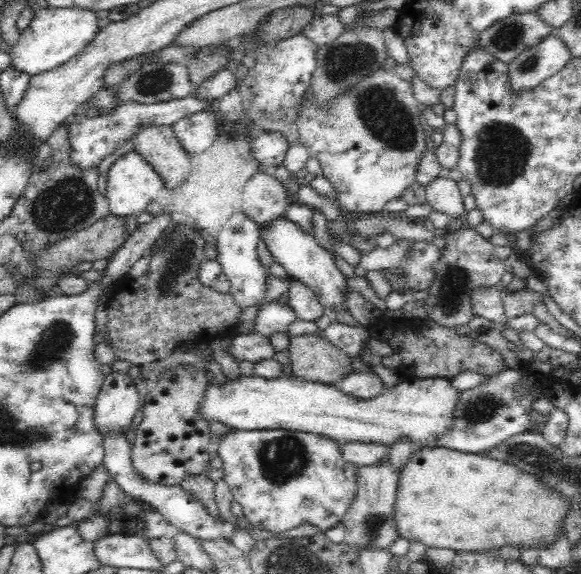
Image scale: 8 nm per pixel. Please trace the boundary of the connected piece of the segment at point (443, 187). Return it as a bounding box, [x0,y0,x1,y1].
[424,176,465,217]

